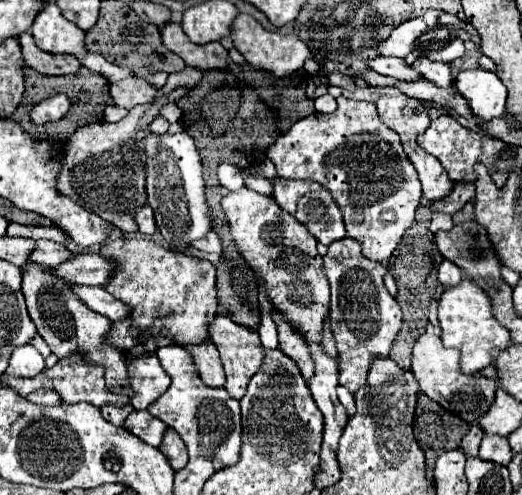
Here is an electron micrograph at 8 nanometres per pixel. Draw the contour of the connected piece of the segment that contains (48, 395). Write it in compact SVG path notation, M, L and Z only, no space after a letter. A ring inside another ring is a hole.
M37 390L37 392L29 394L27 400L33 402L33 404L43 404L43 406L57 406L57 404L61 404L59 394L53 392L53 390Z

